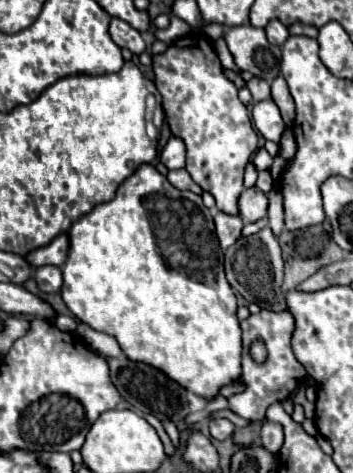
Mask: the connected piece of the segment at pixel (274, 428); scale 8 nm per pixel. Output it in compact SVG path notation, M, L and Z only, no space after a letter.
M265 421L261 425L261 445L269 453L277 453L281 449L281 445L283 445L283 427L279 423Z

